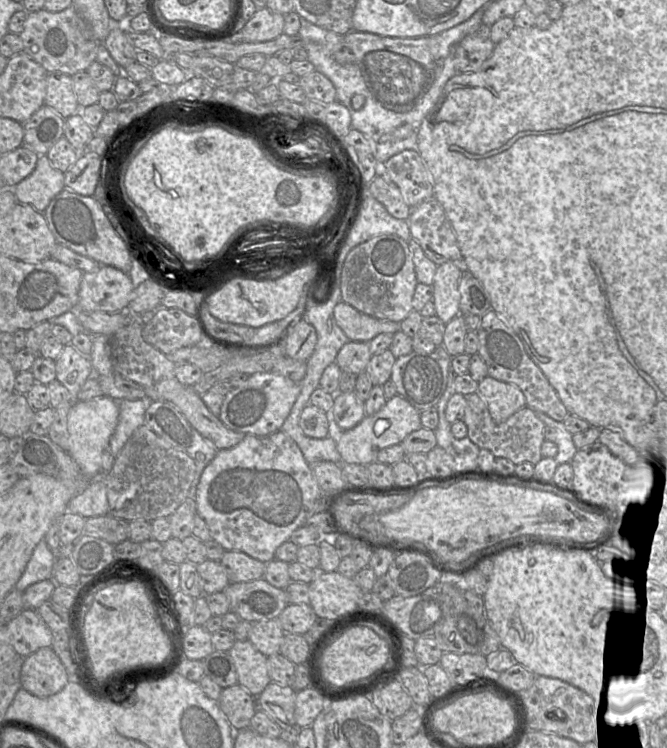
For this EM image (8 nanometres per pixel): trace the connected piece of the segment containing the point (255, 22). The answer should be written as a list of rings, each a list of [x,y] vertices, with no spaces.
[[[258,8],[253,17],[241,29],[245,42],[270,41],[283,33],[283,14],[276,13],[266,8]]]

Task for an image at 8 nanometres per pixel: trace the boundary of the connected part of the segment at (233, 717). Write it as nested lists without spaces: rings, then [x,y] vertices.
[[[235,684],[233,686],[223,688],[217,702],[235,731],[250,727],[251,718],[257,711],[256,698],[244,687],[240,684]]]

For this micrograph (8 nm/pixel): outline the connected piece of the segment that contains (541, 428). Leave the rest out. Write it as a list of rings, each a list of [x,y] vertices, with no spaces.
[[[478,393],[466,397],[466,408],[462,421],[467,426],[467,437],[480,449],[490,451],[495,457],[506,458],[518,465],[523,462],[537,464],[543,457],[541,446],[545,441],[545,424],[537,417],[536,411],[523,407],[503,423],[496,423],[488,410],[485,400]]]

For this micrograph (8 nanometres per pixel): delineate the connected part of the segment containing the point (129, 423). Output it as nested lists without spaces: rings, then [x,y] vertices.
[[[148,399],[119,400],[119,417],[109,441],[109,451],[116,457],[133,432],[144,424]]]

